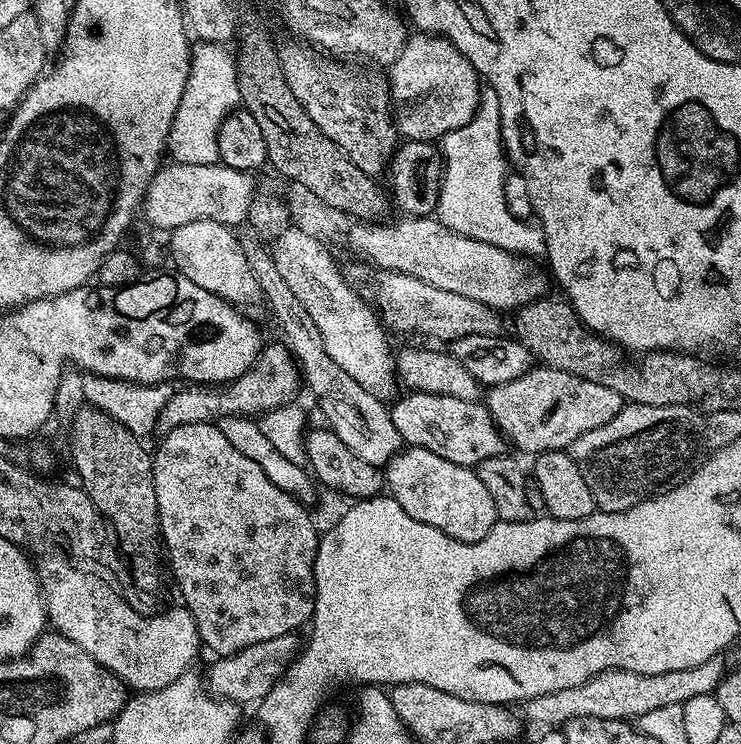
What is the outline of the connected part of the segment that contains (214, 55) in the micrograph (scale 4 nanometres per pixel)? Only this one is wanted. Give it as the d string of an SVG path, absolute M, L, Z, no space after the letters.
M197 43L192 49L192 65L186 90L178 104L178 114L168 135L167 155L175 163L206 166L219 161L218 130L222 122L241 103L238 74L233 53L222 44Z

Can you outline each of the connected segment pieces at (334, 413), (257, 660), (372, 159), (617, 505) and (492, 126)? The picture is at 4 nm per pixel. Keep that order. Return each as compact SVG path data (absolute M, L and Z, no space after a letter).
M247 231L240 236L242 252L249 263L250 270L259 284L261 297L269 304L274 317L277 318L285 334L283 337L290 346L292 353L304 375L305 385L316 396L320 410L324 414L327 427L346 443L348 449L370 462L371 465L385 467L399 451L404 443L400 433L394 427L389 407L376 398L366 388L360 386L353 378L328 355L324 339L303 307L301 301L295 297L289 285L281 277L273 260L271 251L253 231Z
M295 635L270 638L266 642L258 642L254 646L246 646L246 650L236 652L233 656L213 659L212 669L206 675L206 684L211 695L217 700L230 700L237 706L255 705L264 700L266 694L284 676L289 664L297 655Z
M292 42L279 49L280 69L302 102L306 114L314 118L318 130L330 138L368 176L379 177L398 147L398 133L390 111L390 92L385 81L359 80L351 67L337 62L304 42Z
M625 403L620 413L606 422L606 426L598 426L598 430L590 430L578 437L571 446L570 454L578 470L582 470L582 478L586 478L590 494L594 494L597 509L601 512L621 512L686 482L686 478L690 478L690 474L704 463L708 451L704 416L695 407Z
M485 87L481 91L480 104L470 122L466 122L458 130L442 137L442 159L444 161L444 174L440 177L440 191L436 193L435 219L440 220L447 228L466 238L474 238L478 242L498 246L507 252L532 254L528 252L543 253L545 251L546 241L543 232L535 223L527 224L526 221L519 220L508 209L508 200L504 197L504 175L510 172L510 165L504 154L498 94L494 94L492 88Z

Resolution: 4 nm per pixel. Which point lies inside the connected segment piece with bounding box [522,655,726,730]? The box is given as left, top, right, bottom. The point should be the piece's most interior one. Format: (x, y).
(616, 694)

